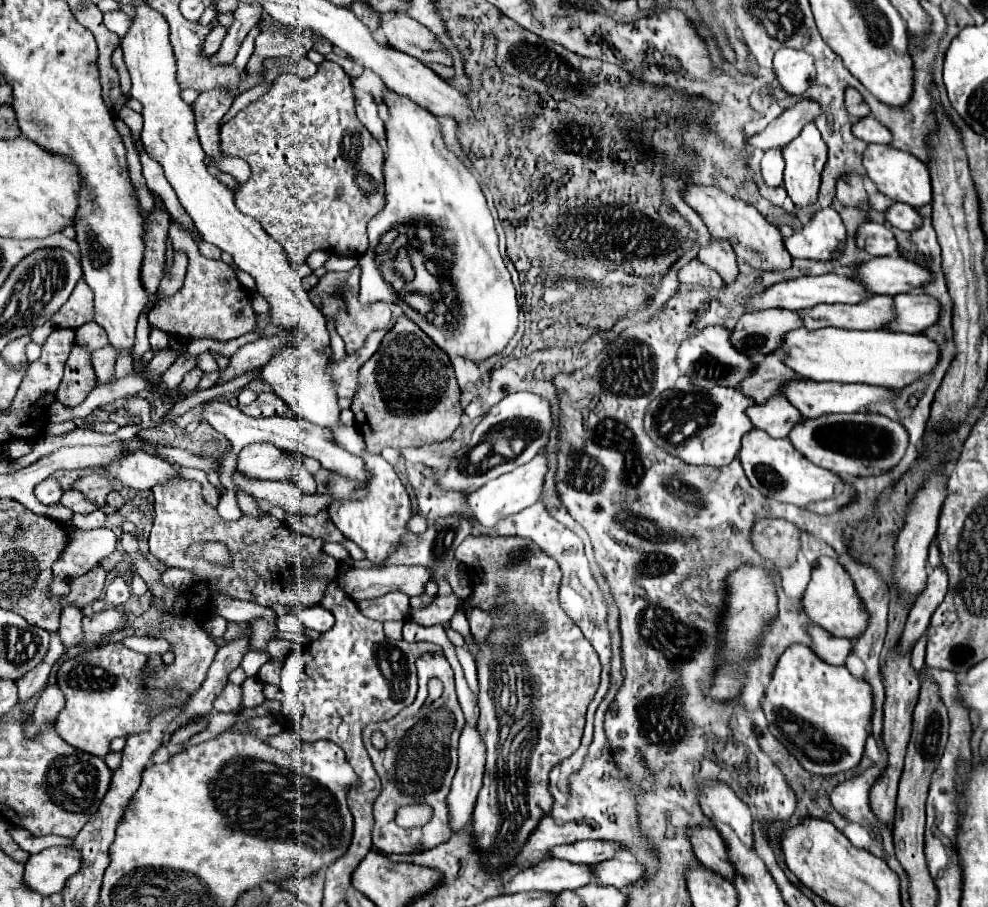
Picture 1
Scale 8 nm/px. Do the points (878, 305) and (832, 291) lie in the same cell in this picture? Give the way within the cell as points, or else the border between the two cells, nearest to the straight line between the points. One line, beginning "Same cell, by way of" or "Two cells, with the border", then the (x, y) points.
Two cells, with the border (800, 312), (811, 309), (819, 304), (856, 304), (867, 299), (870, 295)

